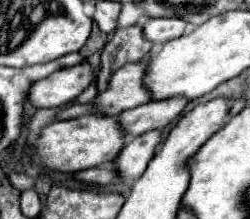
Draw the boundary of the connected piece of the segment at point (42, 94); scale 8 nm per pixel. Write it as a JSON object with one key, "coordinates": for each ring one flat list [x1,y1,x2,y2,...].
{"coordinates":[[88,62,62,68,48,78,34,82,28,90,28,102,36,108,58,108,72,102,92,80,92,68]]}

